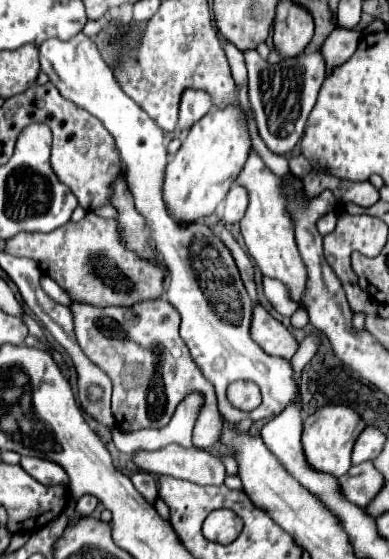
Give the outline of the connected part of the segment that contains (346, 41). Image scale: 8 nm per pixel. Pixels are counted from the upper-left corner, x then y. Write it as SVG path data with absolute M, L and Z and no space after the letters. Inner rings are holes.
M334 29L328 35L328 39L322 45L322 53L324 53L326 65L328 65L328 73L332 73L334 67L348 61L348 57L356 51L360 35L362 35L360 31L348 31L348 29Z

